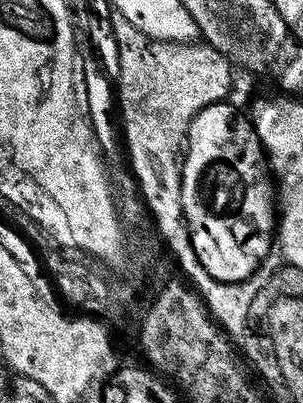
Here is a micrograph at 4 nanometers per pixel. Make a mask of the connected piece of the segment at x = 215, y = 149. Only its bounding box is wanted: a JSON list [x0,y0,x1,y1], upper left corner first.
[181,102,277,284]

